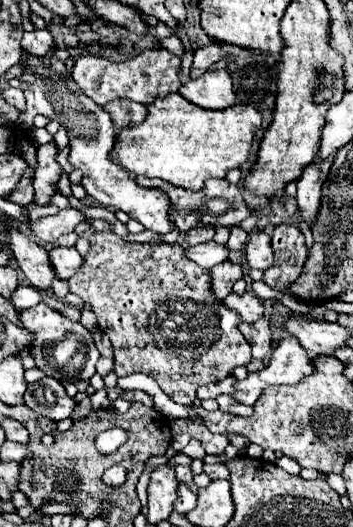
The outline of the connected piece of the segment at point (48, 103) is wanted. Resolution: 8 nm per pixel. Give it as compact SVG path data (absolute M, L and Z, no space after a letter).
M25 55L25 73L19 77L23 81L21 89L25 91L27 99L27 109L25 113L43 113L49 119L55 117L55 121L67 129L71 151L69 151L69 161L73 167L83 171L83 187L85 191L101 205L105 207L115 207L125 211L131 219L137 219L143 223L145 229L155 231L159 235L165 235L177 227L173 227L173 221L169 219L169 195L161 189L149 189L137 185L125 169L117 165L117 161L111 157L111 151L115 147L115 131L109 113L93 103L75 83L73 79L67 81L53 73L51 69L43 69L41 57Z

